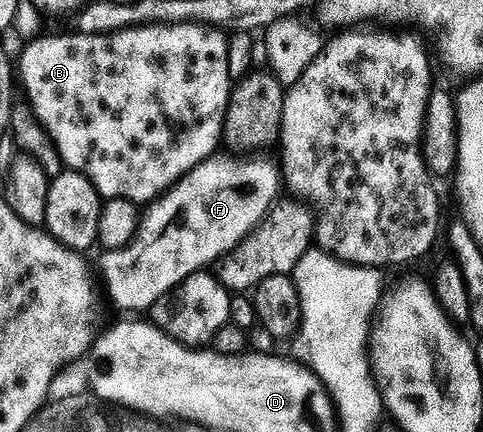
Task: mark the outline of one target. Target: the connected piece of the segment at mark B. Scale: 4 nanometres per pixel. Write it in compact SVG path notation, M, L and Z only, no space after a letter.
M150 24L148 26L138 26L135 28L126 28L124 32L111 32L108 36L82 36L80 34L72 34L73 36L45 36L33 38L33 41L26 46L21 52L21 84L25 87L25 96L29 108L32 109L37 121L45 128L49 137L53 140L54 146L61 155L61 163L70 172L78 172L80 176L86 176L93 183L95 190L105 200L130 200L132 204L138 206L148 205L150 202L156 201L157 197L168 192L177 181L182 180L189 171L195 166L199 166L208 156L214 155L218 151L217 147L222 147L222 136L225 131L225 115L227 114L227 106L229 105L229 93L231 91L231 81L229 79L229 71L227 70L227 50L229 49L229 41L226 33L218 30L213 26L199 24Z

